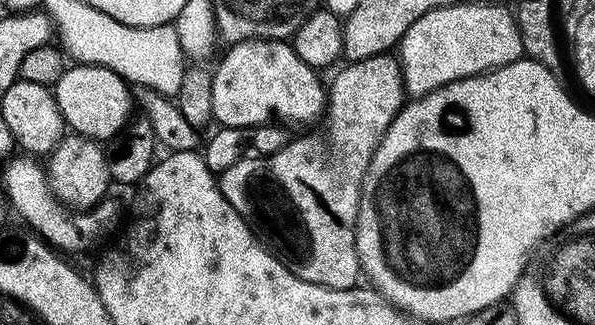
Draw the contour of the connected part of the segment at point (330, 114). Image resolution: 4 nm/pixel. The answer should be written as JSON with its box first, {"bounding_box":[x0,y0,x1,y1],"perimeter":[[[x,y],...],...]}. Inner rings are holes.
{"bounding_box":[219,54,407,290],"perimeter":[[[386,54],[383,56],[372,56],[366,60],[355,60],[346,63],[344,66],[346,68],[334,78],[333,85],[330,83],[327,88],[327,107],[323,113],[325,140],[321,136],[303,136],[299,140],[297,140],[297,138],[290,139],[288,146],[283,150],[279,150],[270,156],[247,158],[246,160],[235,162],[235,166],[231,166],[231,170],[222,172],[219,176],[221,192],[227,198],[227,202],[231,202],[231,206],[245,219],[245,223],[256,229],[260,239],[264,241],[280,259],[288,264],[290,270],[294,272],[296,276],[312,284],[318,284],[324,288],[334,288],[335,290],[356,288],[360,281],[357,279],[362,279],[363,269],[361,267],[360,254],[357,249],[357,211],[361,208],[361,183],[365,180],[365,175],[369,169],[369,163],[375,154],[375,150],[379,146],[379,142],[383,138],[383,134],[387,134],[391,122],[407,103],[405,80],[401,76],[401,61],[396,55]]]}

